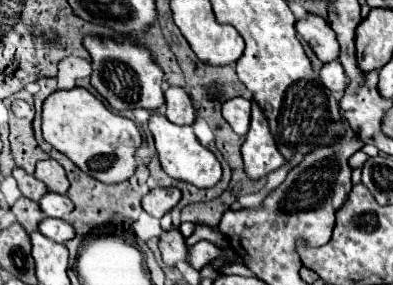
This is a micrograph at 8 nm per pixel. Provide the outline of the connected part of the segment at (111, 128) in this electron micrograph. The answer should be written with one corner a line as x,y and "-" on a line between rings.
74,87
70,91
56,91
52,93
46,101
44,101
44,111
42,111
42,133
44,139
60,153
64,153
74,165
78,165
84,173
88,173
90,177
102,181
102,183
120,183
126,181
134,175
138,163
134,159
136,149
142,145
142,133
138,131
136,123
128,117
116,115
112,111
106,109
106,105
92,95
86,89

